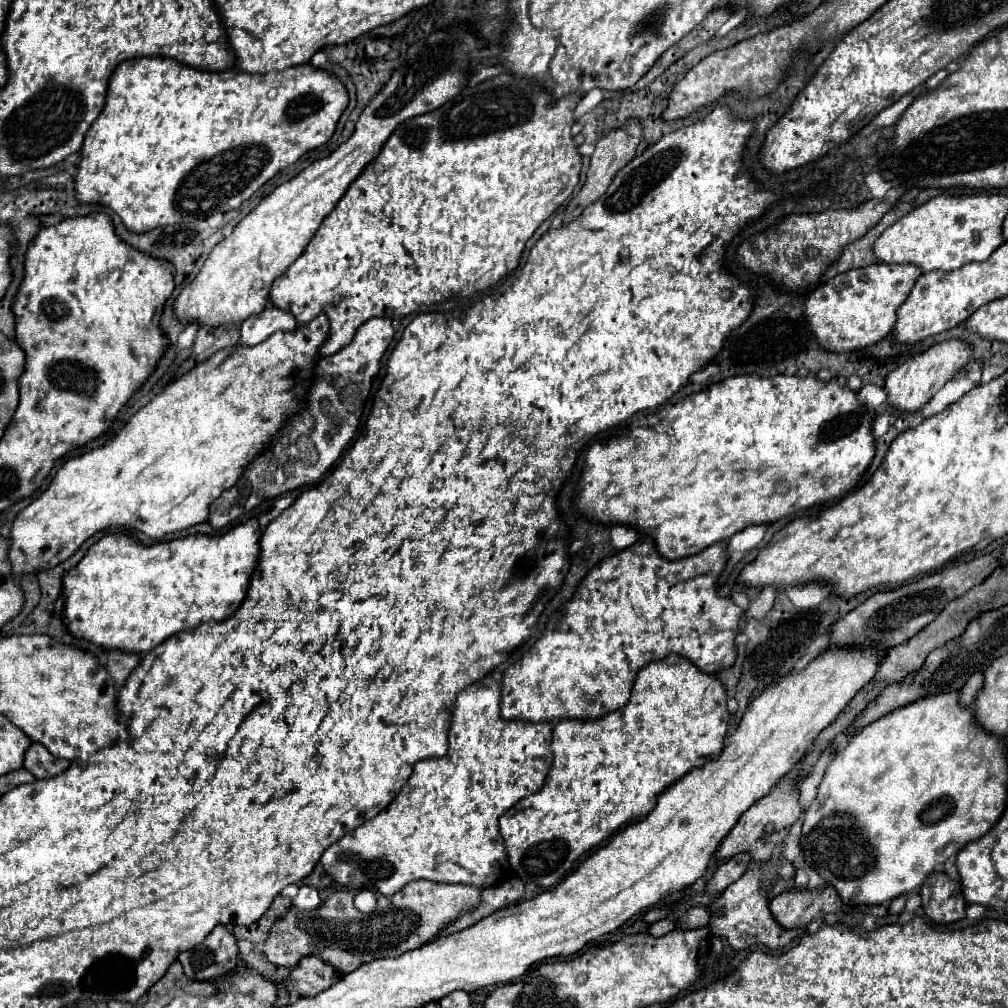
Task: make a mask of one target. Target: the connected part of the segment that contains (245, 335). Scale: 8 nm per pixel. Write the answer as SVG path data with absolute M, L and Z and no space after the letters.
M265 308L261 314L247 318L241 324L239 344L255 346L275 332L293 332L295 328L297 328L297 322L289 312L277 310L277 308Z

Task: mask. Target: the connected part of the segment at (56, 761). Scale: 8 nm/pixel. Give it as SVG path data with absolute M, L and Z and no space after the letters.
M31 742L23 760L23 768L27 768L35 778L53 778L67 770L67 766L69 766L67 760L51 756L47 748L39 742Z

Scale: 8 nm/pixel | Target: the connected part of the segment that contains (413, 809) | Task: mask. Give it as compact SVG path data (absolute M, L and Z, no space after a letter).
M483 678L473 686L461 690L457 696L451 728L449 750L443 758L429 758L417 762L407 784L395 800L375 818L357 826L339 842L329 846L321 856L321 866L335 884L343 888L375 888L391 896L413 880L433 880L445 884L469 884L479 888L499 886L513 876L505 854L503 838L499 834L499 816L515 806L521 798L537 792L551 768L551 724L533 724L523 720L507 722L499 716L501 690L491 678Z

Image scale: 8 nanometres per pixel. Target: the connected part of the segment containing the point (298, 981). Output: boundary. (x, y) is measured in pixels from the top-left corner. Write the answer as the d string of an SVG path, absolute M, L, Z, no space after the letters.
M305 956L295 968L289 970L285 988L295 990L299 996L317 996L319 992L333 986L337 978L341 976L331 964L319 960L317 956Z

